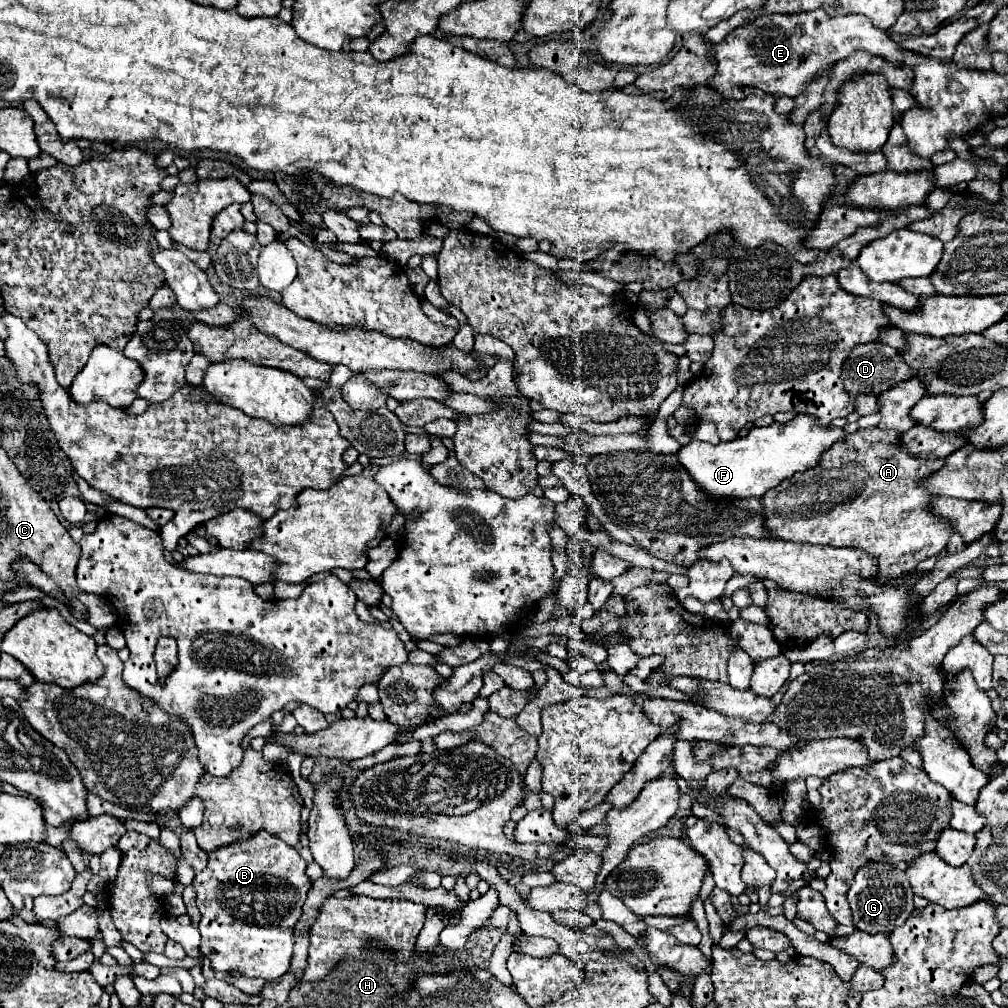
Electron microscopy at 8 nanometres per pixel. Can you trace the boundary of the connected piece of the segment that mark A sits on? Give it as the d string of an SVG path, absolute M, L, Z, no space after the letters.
M877 426L859 428L853 434L845 434L845 440L825 450L821 464L817 464L813 470L797 472L793 478L783 480L783 484L767 490L761 498L763 526L767 528L767 532L775 538L793 542L859 548L877 558L877 574L873 580L879 586L885 586L891 580L915 570L921 560L941 552L953 530L943 520L933 518L933 514L929 512L933 496L923 488L917 488L917 482L939 470L943 460L917 460L915 456L901 452L901 448L893 448L893 444L885 442L897 440L899 436L901 434L881 430Z

